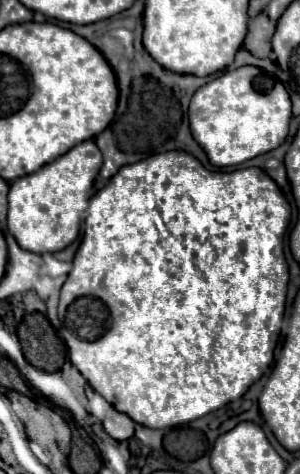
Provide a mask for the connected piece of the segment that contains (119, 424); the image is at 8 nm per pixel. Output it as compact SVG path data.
M109 408L107 416L103 420L103 428L115 440L129 440L133 436L135 422L127 414L121 414L115 408Z

